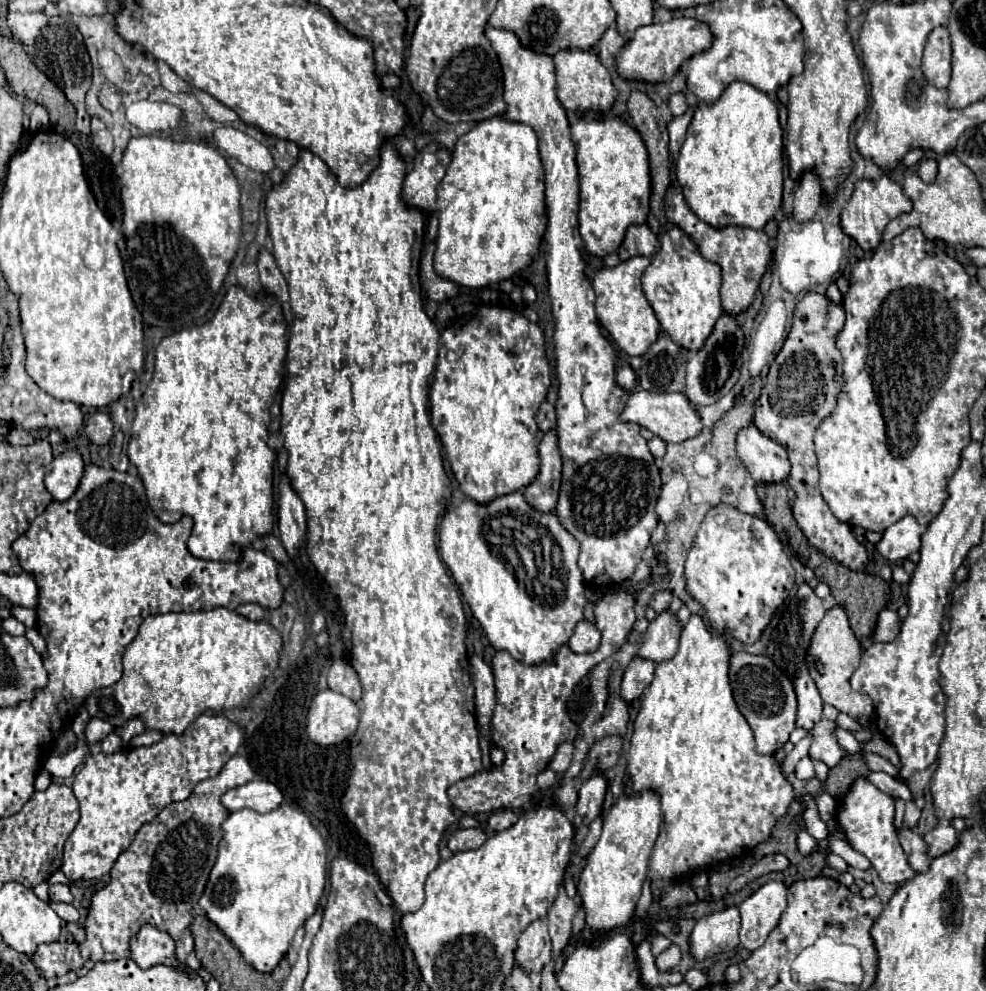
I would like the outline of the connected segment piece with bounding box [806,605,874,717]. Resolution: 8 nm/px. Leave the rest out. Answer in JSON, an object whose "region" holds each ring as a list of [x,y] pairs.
{"region":[[[840,605],[828,609],[824,619],[818,623],[818,627],[812,635],[810,647],[806,651],[806,665],[808,665],[810,677],[814,679],[816,687],[820,689],[824,703],[834,705],[838,711],[842,711],[850,717],[860,717],[860,715],[870,717],[874,711],[872,699],[850,687],[850,677],[856,671],[860,657],[862,657],[862,647],[860,647],[860,641],[856,639],[854,631],[848,625],[846,611]]]}

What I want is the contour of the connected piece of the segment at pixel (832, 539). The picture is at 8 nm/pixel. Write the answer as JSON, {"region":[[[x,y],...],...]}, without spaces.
{"region":[[[806,293],[794,311],[792,329],[786,337],[784,347],[770,365],[770,373],[762,387],[762,395],[756,401],[754,425],[772,441],[786,447],[792,471],[788,485],[796,493],[794,519],[802,533],[820,553],[848,569],[862,571],[868,563],[866,547],[854,537],[848,523],[840,523],[818,489],[818,463],[814,455],[814,433],[818,425],[832,413],[836,399],[842,391],[842,355],[836,349],[836,335],[844,327],[844,307],[832,303],[822,293]]]}

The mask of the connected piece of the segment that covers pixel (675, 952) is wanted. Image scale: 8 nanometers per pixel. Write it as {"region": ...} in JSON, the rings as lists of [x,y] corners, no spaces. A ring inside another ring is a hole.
{"region":[[[670,945],[666,951],[660,953],[660,957],[656,957],[656,967],[660,971],[670,971],[678,963],[680,963],[680,949],[678,949],[678,945]]]}

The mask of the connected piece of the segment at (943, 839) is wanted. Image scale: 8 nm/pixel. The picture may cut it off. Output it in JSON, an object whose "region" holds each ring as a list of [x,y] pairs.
{"region":[[[938,823],[932,831],[924,835],[924,839],[930,847],[930,857],[942,857],[958,845],[958,831],[950,823]]]}

